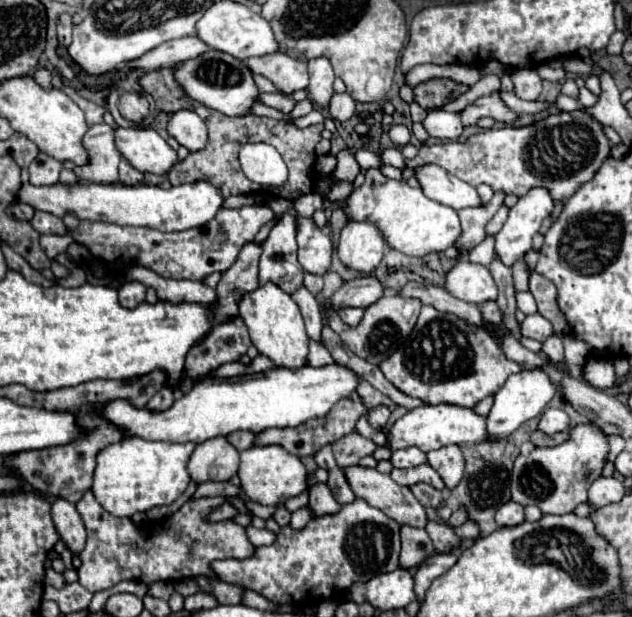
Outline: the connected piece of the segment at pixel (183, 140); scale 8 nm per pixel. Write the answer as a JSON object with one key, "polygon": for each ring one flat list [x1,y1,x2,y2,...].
{"polygon":[[181,109,173,113,167,131,171,137,175,137,179,145,187,147,189,151,199,151,207,145,207,127,195,111]]}

